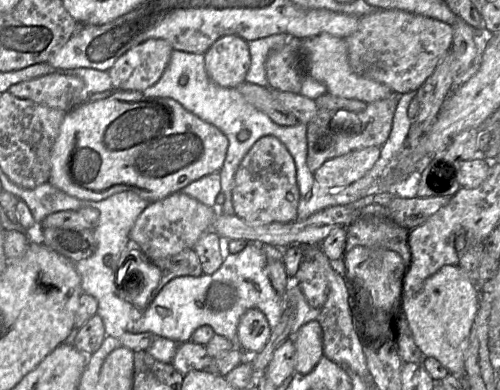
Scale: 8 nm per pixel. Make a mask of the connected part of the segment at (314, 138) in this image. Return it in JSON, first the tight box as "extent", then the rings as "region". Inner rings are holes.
{"extent":[306,95,398,174],"region":[[[393,95],[369,103],[363,111],[358,113],[347,110],[319,109],[315,118],[306,125],[306,163],[309,171],[314,174],[326,161],[349,152],[368,147],[381,147],[391,131],[398,96]]]}

